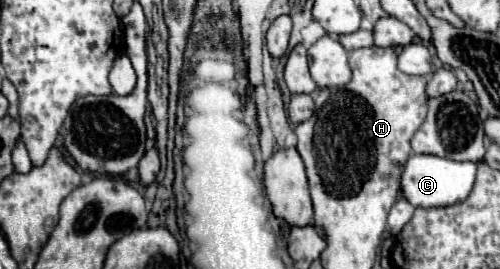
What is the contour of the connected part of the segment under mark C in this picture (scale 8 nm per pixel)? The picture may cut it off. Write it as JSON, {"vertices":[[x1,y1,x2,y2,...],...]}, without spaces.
{"vertices":[[413,154,409,156,401,176,403,196,415,208,445,208,463,202,471,194,475,184,475,172,475,162,453,162,449,158,437,158,433,154]]}

